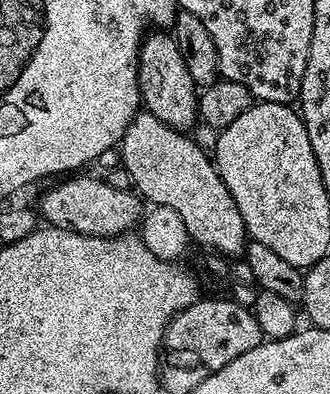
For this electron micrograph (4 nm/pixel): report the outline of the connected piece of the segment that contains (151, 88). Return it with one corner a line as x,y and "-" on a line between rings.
152,30
140,42
138,54
138,86
140,87
140,103
154,118
166,122
166,126
181,130
191,129
198,120
198,85
190,78
190,70
186,70
186,61
182,58
182,50
178,50
178,42
167,31

